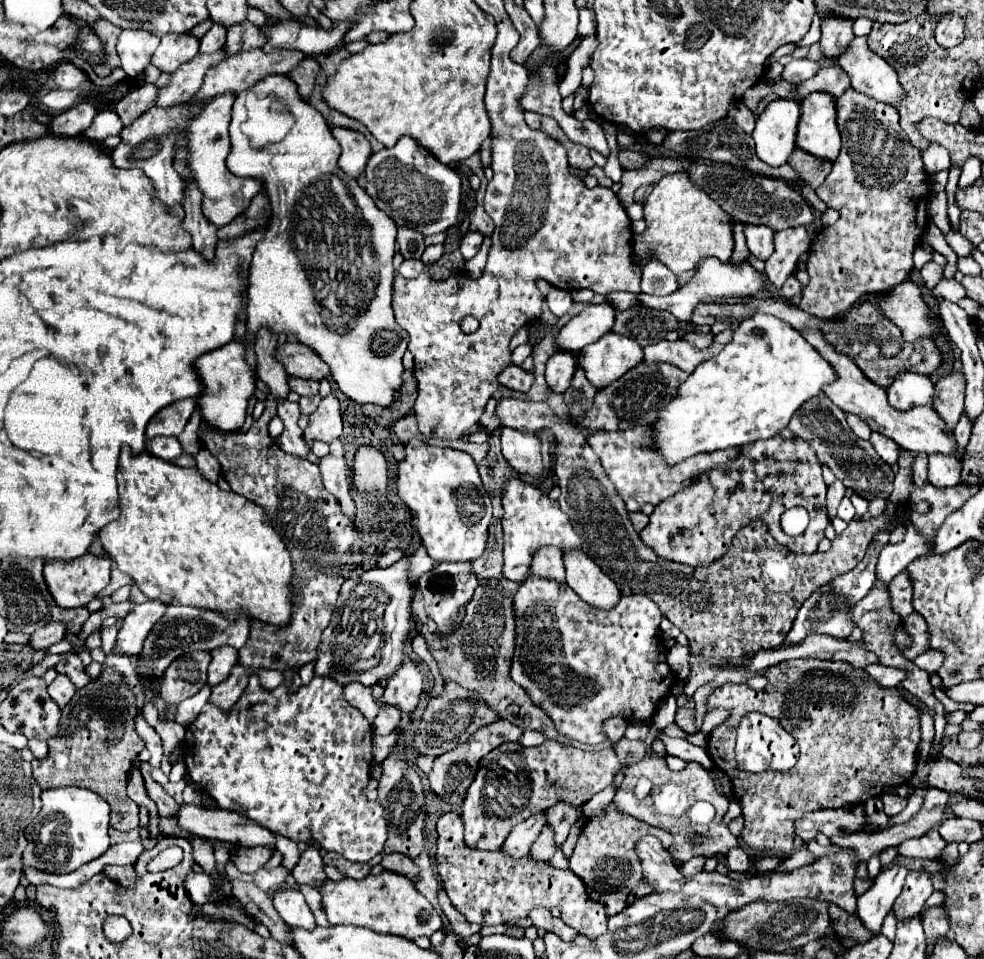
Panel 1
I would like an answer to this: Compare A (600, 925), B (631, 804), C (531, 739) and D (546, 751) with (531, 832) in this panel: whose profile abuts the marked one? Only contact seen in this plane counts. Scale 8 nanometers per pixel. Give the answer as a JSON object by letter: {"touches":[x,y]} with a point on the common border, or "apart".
{"A":{"touches":[512,857]},"B":"apart","C":"apart","D":{"touches":[517,824]}}

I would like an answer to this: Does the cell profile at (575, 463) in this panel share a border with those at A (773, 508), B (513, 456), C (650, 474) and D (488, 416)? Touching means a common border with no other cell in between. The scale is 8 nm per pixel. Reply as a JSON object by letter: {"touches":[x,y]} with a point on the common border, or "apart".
{"A":{"touches":[698,565]},"B":{"touches":[519,430]},"C":{"touches":[606,473]},"D":{"touches":[495,414]}}

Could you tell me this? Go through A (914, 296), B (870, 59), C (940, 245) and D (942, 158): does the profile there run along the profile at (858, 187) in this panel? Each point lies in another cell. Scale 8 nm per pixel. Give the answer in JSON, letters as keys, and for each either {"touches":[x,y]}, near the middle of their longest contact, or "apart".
{"A":{"touches":[893,286]},"B":{"touches":[873,98]},"C":{"touches":[924,232]},"D":{"touches":[923,165]}}

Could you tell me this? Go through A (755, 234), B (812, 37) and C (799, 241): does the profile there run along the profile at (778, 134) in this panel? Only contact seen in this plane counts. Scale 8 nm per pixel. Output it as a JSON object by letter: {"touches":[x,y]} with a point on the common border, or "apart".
{"A":"apart","B":"apart","C":"apart"}

